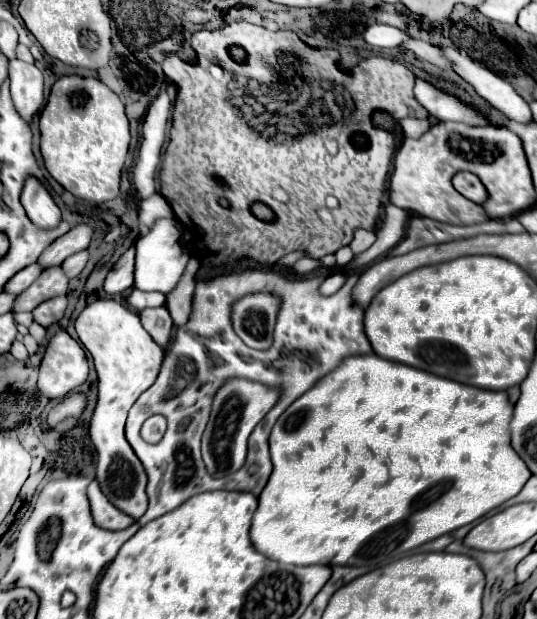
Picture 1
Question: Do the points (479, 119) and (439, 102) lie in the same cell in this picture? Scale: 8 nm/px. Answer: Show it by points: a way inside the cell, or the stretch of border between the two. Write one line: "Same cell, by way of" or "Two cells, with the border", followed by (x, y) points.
Same cell, by way of (459, 111)

